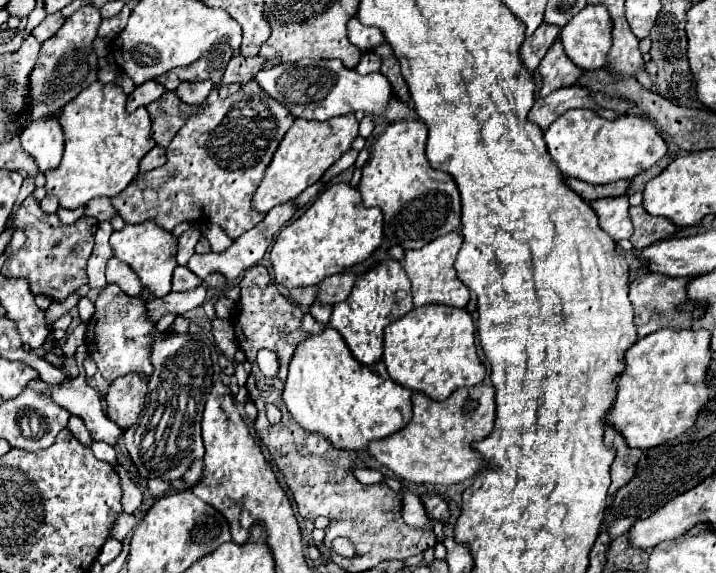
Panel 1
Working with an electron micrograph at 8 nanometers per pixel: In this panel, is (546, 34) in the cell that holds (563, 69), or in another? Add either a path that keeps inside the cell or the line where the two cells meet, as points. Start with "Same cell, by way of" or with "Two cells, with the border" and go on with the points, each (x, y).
Two cells, with the border (538, 69), (542, 58), (550, 49), (550, 46), (561, 35)

